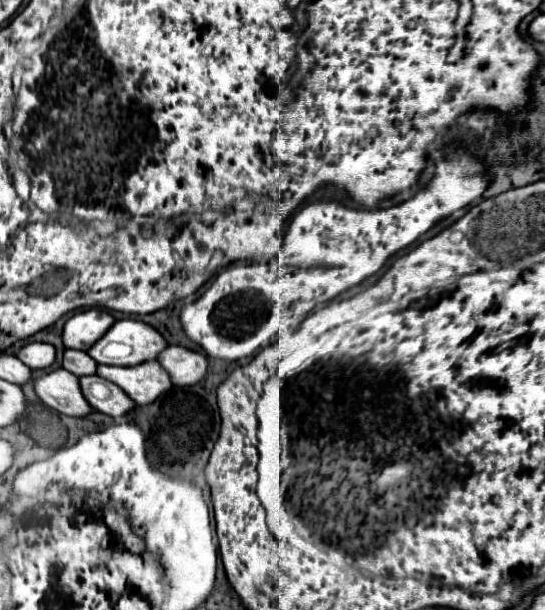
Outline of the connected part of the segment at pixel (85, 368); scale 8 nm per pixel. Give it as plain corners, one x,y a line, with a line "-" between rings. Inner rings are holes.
65,350
63,354
63,368
73,372
75,376
91,376
97,374
97,362
87,352
81,350

